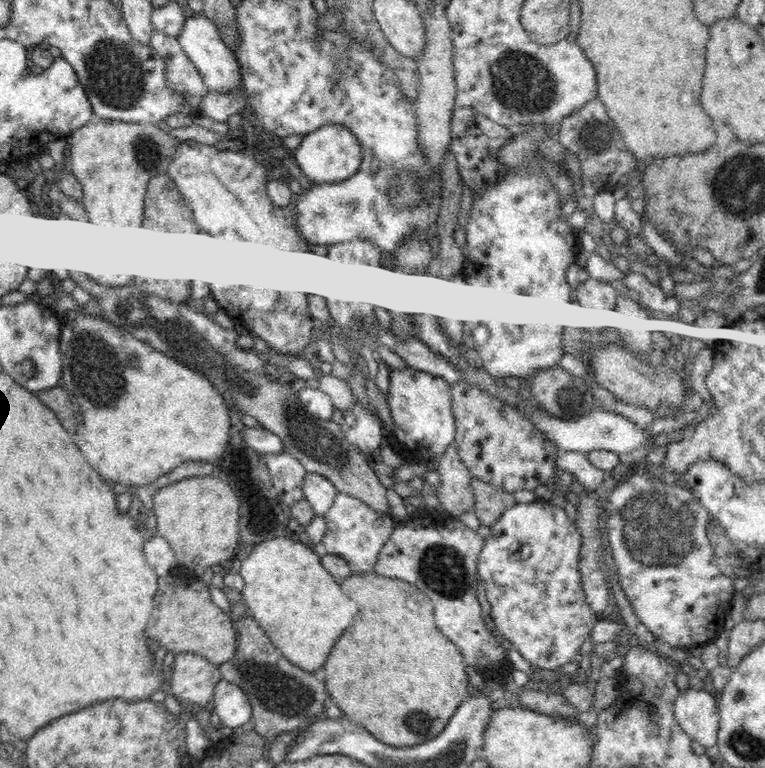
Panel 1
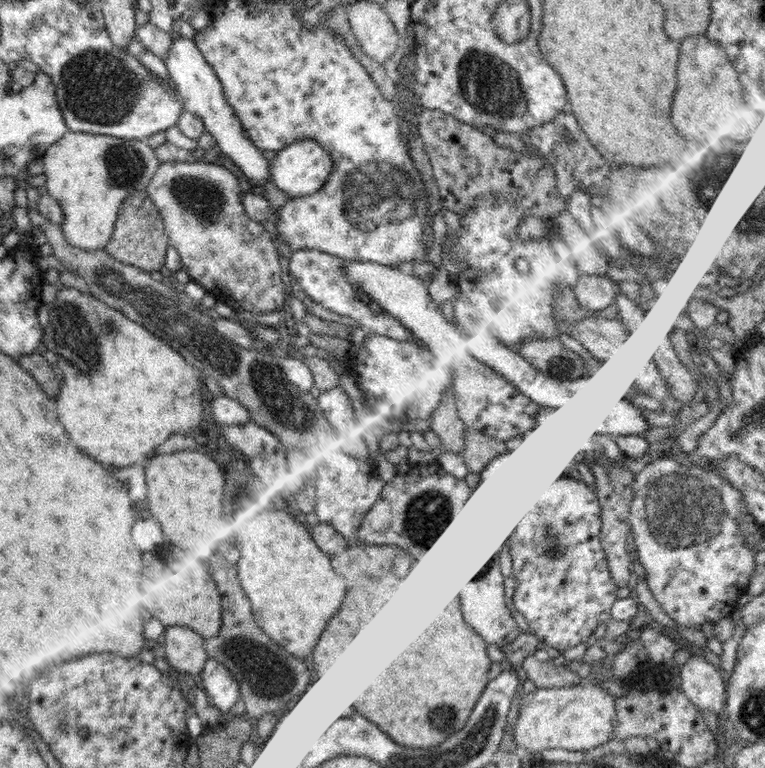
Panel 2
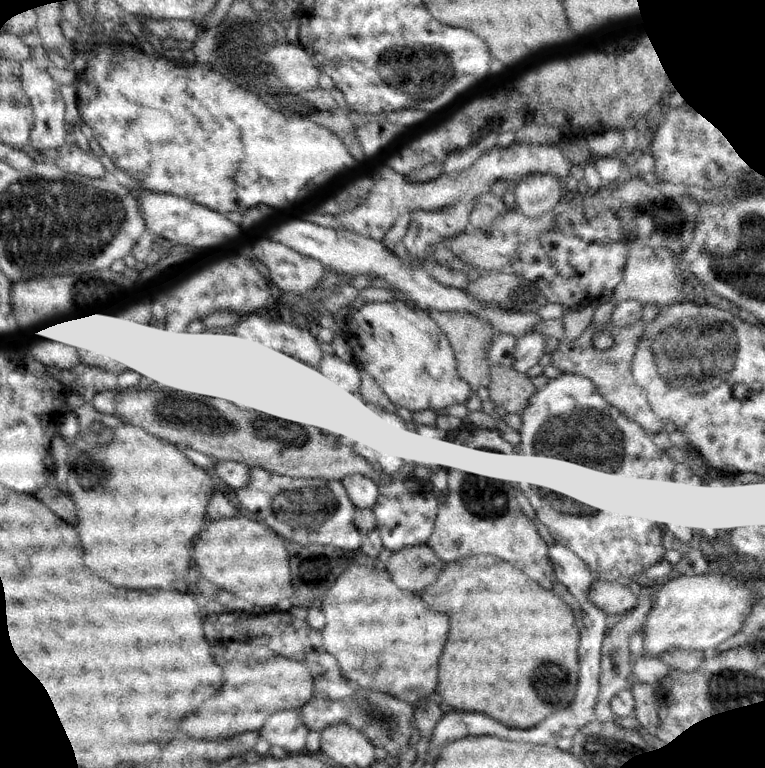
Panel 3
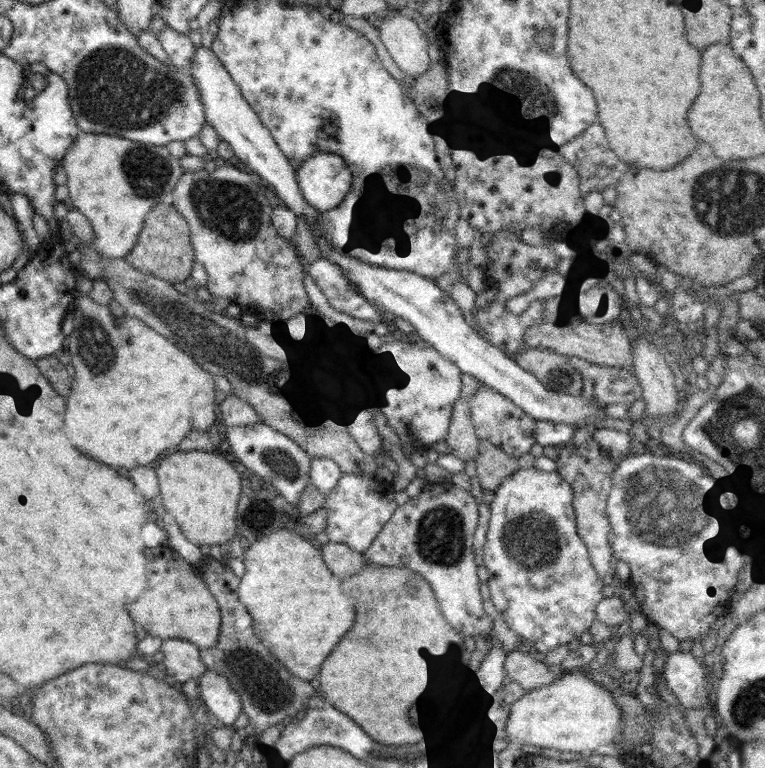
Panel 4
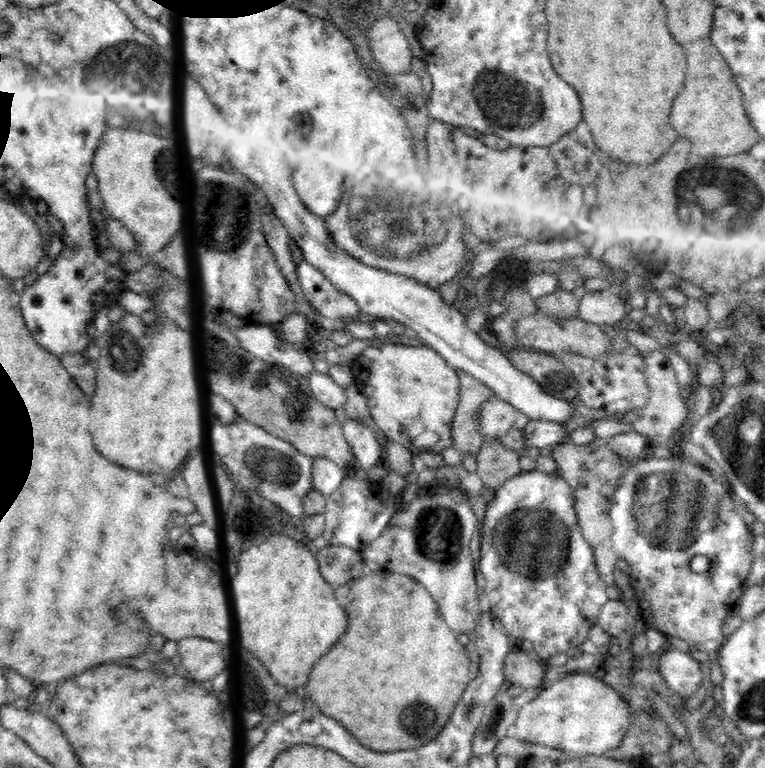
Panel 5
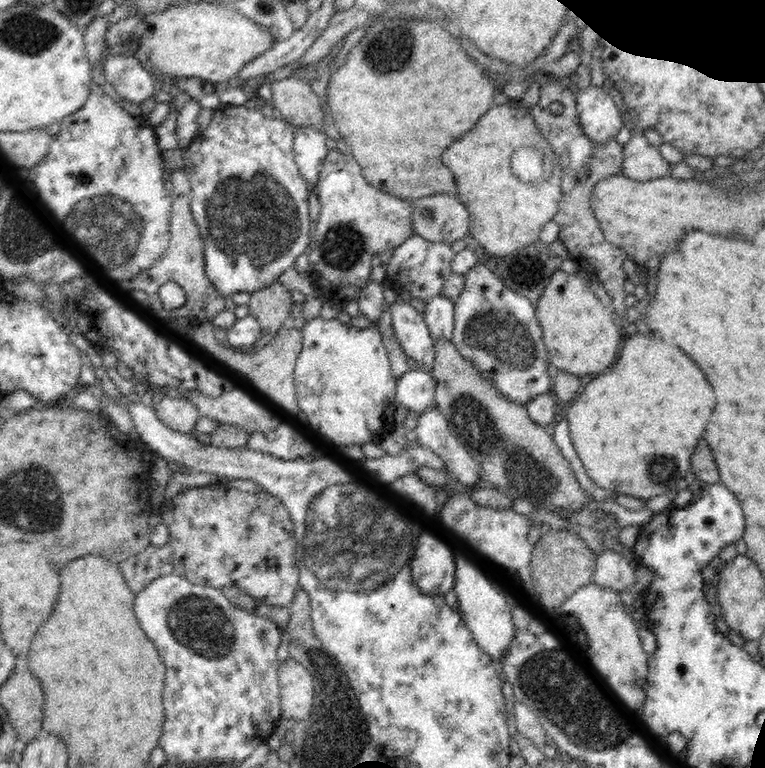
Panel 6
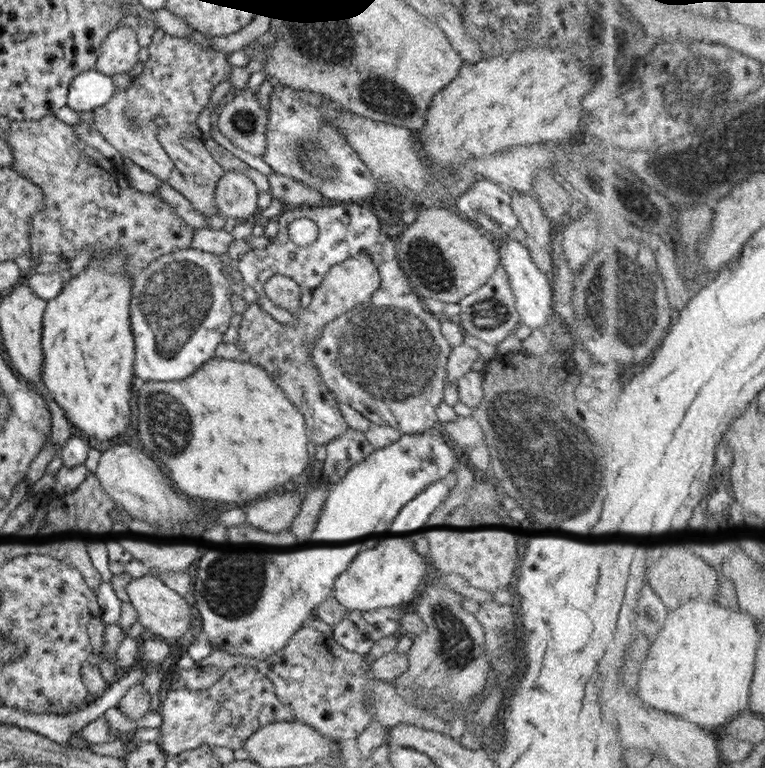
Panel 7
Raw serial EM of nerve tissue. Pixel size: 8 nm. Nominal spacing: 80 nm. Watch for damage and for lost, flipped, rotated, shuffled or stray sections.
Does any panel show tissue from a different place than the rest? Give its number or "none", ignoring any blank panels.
7

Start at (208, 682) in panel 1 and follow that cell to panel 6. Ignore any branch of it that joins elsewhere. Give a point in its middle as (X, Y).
(642, 162)

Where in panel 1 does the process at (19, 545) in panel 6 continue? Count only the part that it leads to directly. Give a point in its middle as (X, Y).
(742, 85)

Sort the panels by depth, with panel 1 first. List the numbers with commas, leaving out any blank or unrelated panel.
1, 2, 4, 5, 3, 6

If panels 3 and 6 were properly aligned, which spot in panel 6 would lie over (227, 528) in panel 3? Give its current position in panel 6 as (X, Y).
(572, 358)

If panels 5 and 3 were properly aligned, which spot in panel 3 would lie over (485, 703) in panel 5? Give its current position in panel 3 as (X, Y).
(600, 641)

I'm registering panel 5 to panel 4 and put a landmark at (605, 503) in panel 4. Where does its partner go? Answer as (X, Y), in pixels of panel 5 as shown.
(610, 505)

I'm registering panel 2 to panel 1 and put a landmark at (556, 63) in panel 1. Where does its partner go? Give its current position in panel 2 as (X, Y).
(522, 65)

